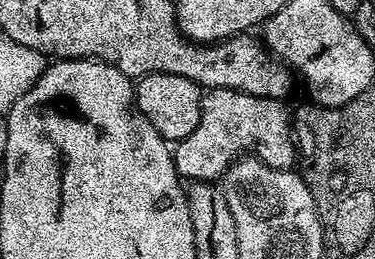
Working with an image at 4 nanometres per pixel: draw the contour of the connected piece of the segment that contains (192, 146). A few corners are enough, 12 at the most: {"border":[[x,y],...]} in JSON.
{"border":[[205,90],[194,133],[175,144],[176,171],[216,181],[251,153],[298,163],[285,104]]}

